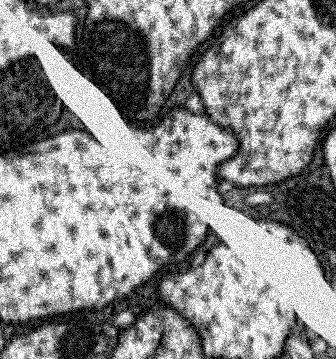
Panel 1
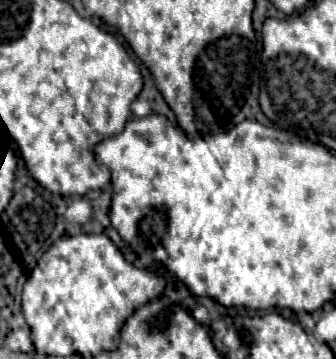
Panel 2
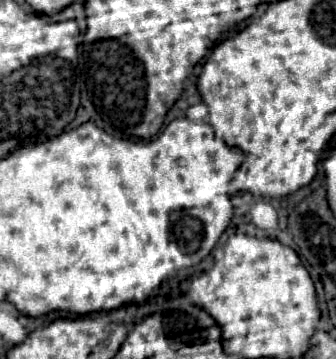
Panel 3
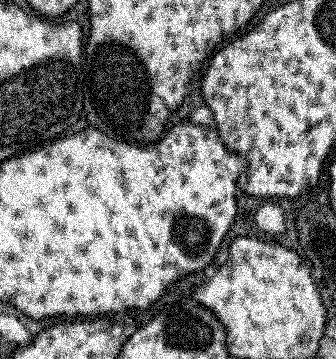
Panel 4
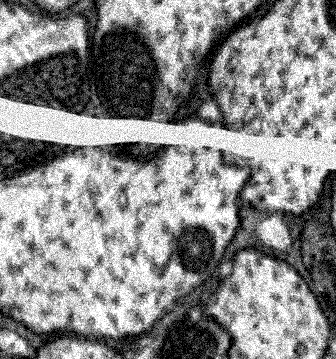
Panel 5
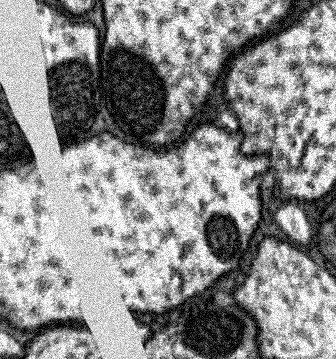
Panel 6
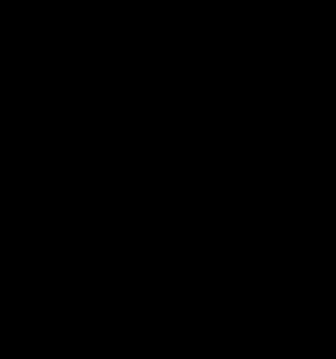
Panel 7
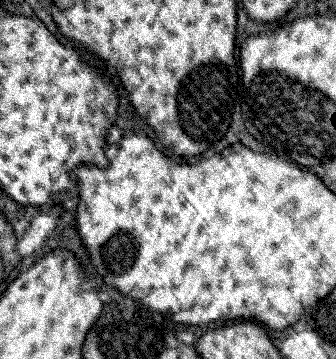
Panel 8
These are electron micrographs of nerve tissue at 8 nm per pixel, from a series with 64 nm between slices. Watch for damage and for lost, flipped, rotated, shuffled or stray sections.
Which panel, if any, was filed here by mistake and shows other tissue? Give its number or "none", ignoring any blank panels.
none

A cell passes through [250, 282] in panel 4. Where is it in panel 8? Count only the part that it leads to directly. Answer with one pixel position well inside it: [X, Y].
[35, 334]

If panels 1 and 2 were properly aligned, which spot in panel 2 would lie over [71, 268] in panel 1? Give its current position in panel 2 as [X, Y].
[255, 259]

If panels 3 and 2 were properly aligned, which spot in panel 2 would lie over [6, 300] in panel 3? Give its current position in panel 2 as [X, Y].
[329, 300]

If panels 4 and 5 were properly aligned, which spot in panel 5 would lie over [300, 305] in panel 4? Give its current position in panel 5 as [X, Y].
[297, 316]

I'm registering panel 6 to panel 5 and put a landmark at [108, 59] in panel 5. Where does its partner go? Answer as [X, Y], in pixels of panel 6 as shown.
[112, 71]

